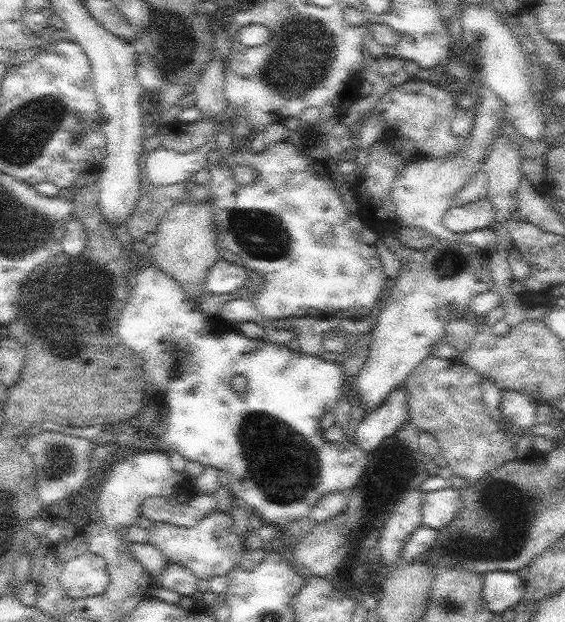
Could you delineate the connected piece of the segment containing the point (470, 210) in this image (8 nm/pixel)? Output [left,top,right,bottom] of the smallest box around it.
[443,196,495,234]

